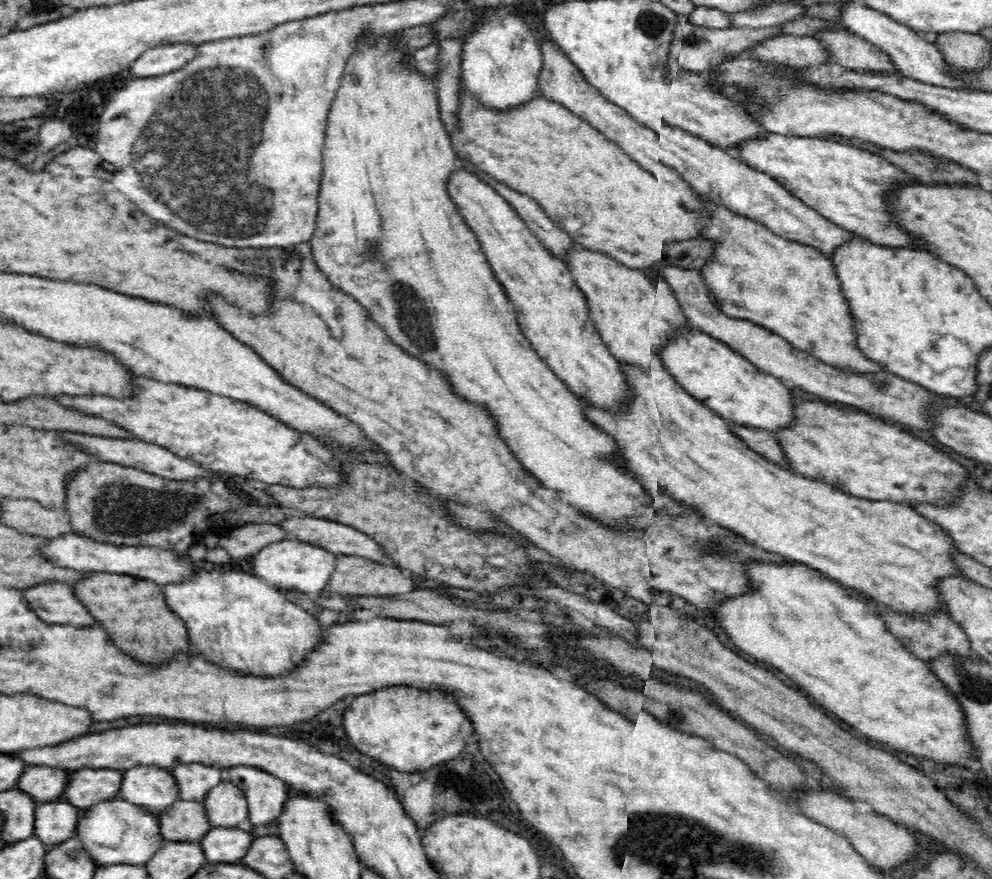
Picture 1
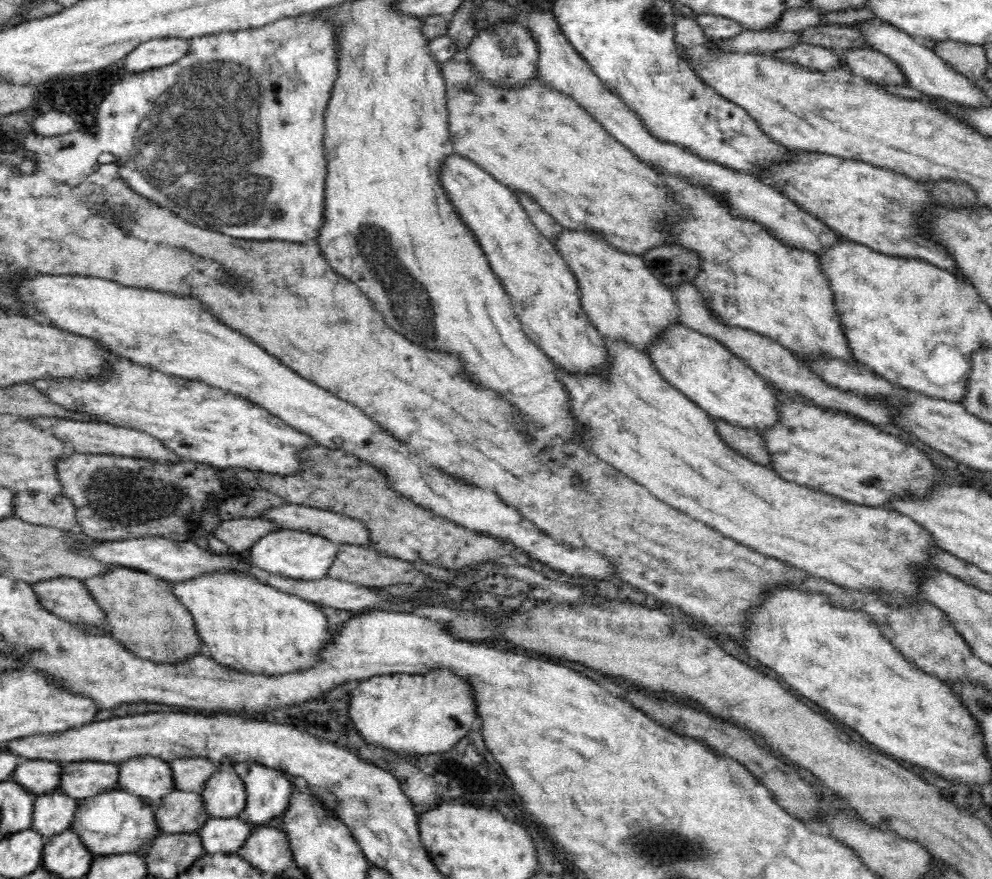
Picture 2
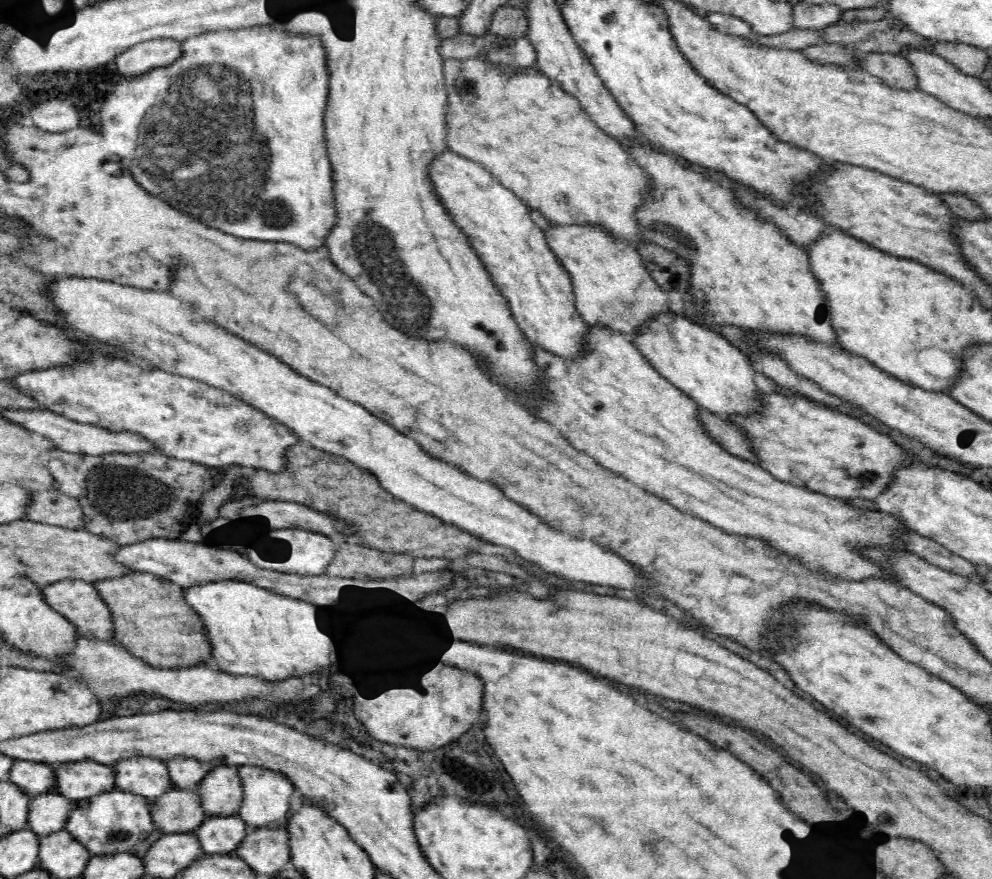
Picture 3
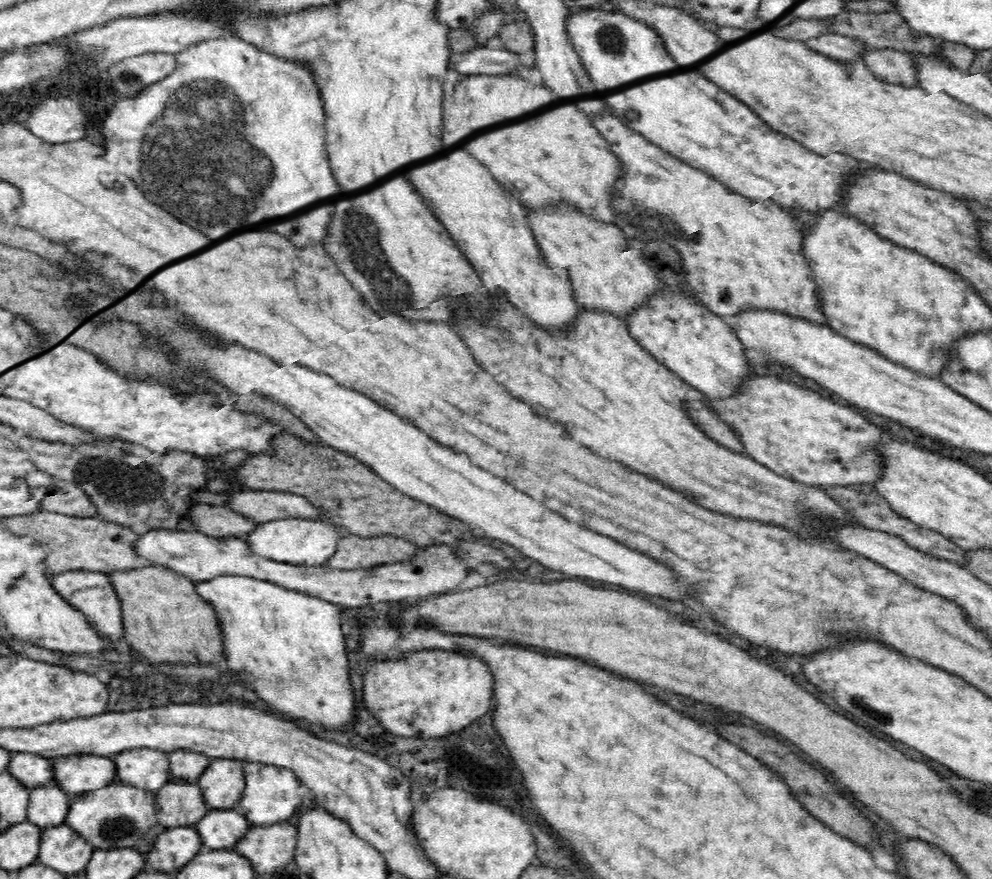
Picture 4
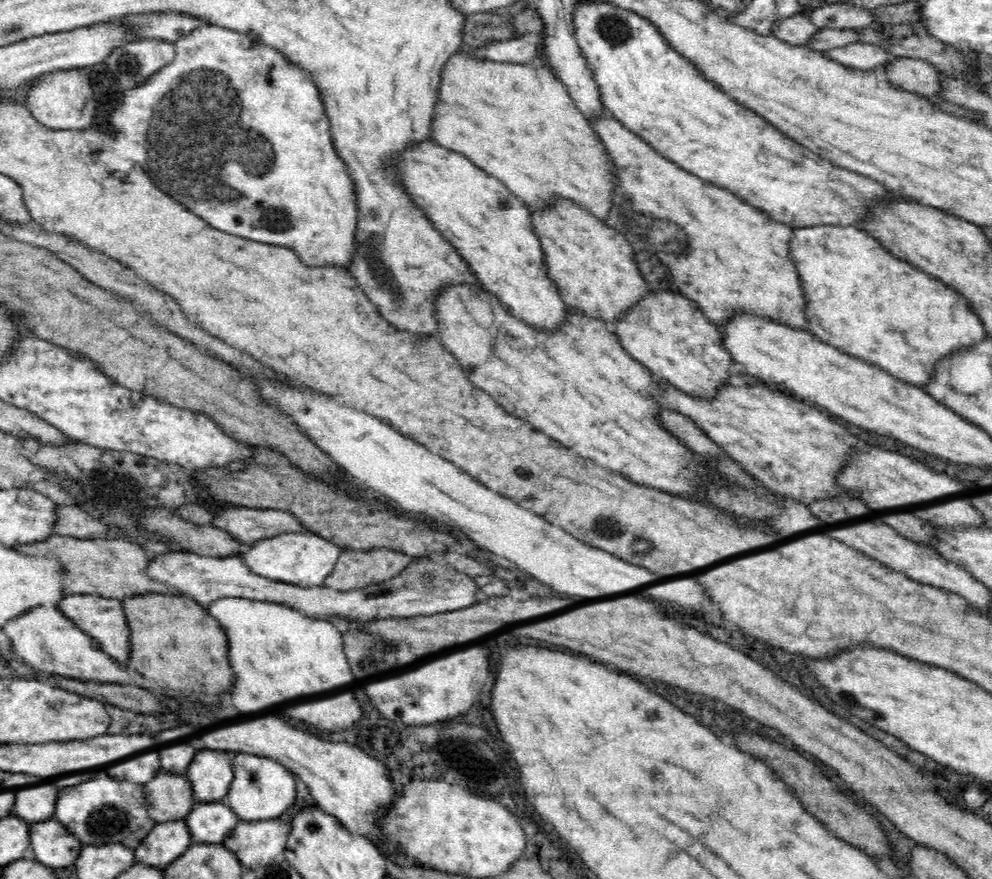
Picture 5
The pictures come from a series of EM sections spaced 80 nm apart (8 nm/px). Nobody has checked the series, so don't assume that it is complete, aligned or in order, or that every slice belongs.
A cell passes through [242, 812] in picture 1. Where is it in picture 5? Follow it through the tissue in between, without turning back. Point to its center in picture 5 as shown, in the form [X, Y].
[212, 774]

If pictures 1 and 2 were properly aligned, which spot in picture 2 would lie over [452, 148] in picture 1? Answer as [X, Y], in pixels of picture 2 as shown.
[453, 139]

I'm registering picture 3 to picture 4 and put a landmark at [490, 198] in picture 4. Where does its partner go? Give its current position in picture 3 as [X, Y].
[502, 207]

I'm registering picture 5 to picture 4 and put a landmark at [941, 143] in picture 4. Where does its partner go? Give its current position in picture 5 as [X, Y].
[938, 156]

